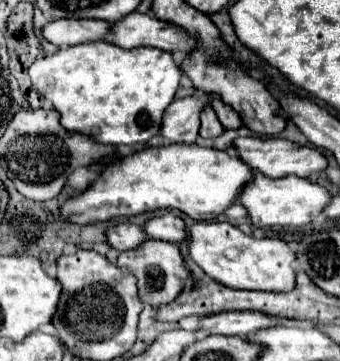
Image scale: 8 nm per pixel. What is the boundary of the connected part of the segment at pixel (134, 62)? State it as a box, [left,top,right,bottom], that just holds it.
[30,40,180,144]

